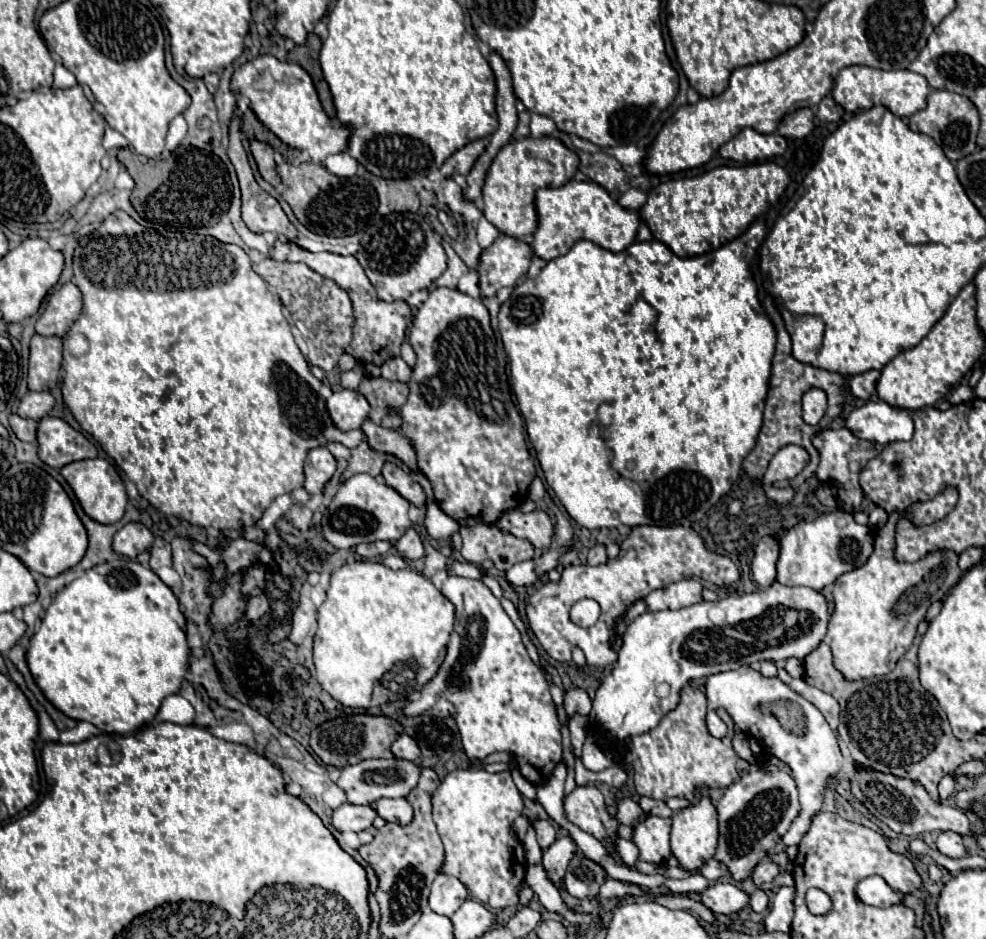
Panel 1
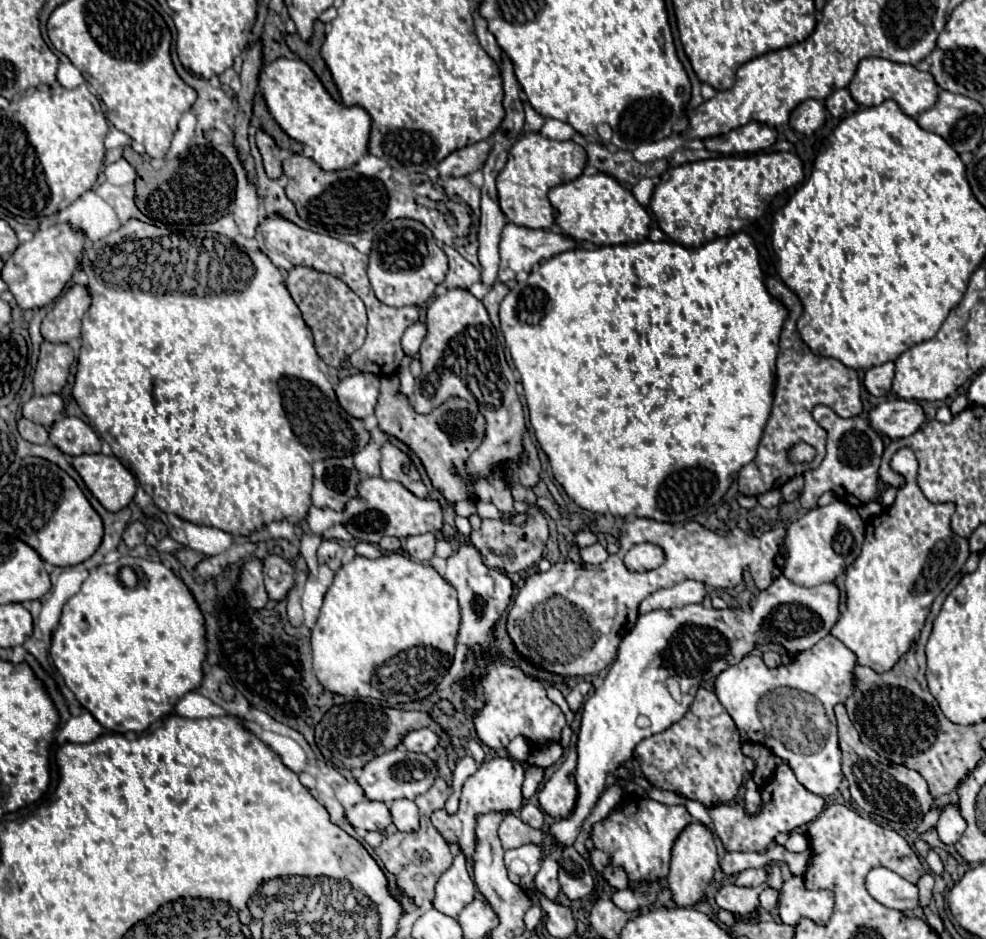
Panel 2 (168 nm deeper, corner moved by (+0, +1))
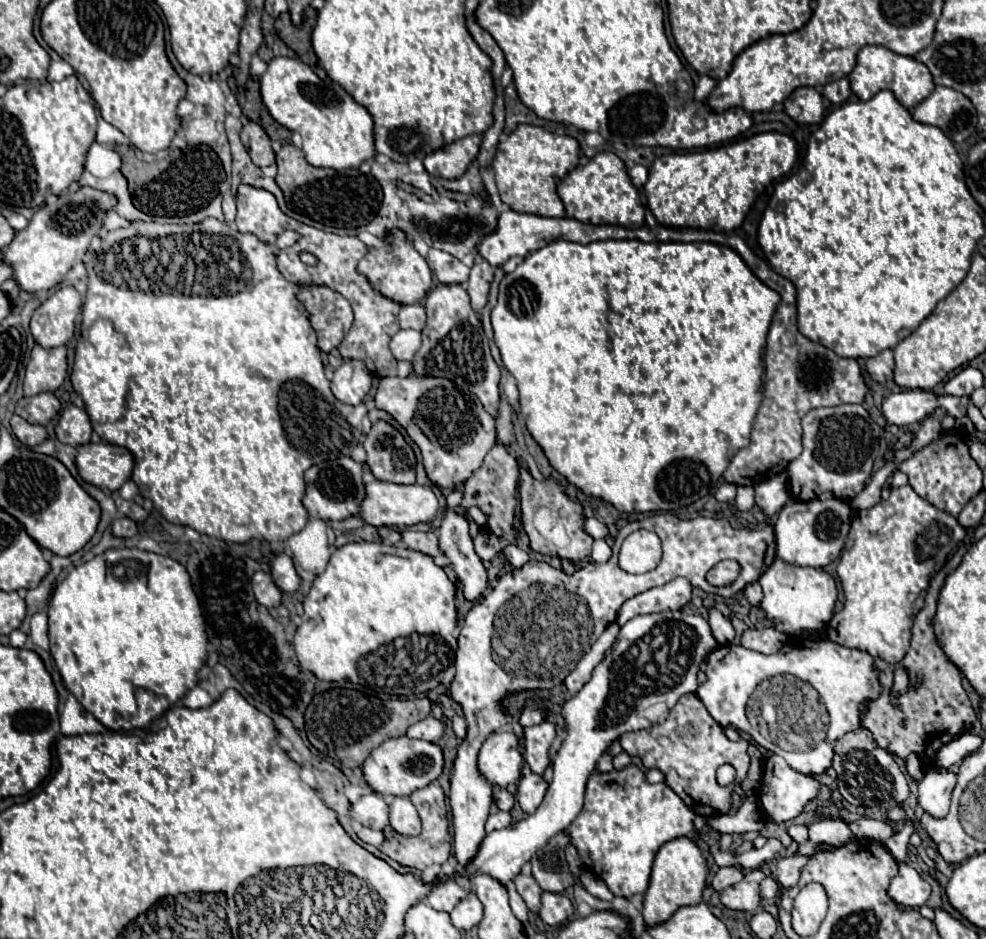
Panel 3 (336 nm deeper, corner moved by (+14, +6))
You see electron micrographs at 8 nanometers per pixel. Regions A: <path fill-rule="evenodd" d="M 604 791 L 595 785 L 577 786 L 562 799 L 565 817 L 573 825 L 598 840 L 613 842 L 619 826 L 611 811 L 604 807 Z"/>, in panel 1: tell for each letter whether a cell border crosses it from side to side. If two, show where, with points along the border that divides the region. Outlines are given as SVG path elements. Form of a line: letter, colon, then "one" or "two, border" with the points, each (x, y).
A: one

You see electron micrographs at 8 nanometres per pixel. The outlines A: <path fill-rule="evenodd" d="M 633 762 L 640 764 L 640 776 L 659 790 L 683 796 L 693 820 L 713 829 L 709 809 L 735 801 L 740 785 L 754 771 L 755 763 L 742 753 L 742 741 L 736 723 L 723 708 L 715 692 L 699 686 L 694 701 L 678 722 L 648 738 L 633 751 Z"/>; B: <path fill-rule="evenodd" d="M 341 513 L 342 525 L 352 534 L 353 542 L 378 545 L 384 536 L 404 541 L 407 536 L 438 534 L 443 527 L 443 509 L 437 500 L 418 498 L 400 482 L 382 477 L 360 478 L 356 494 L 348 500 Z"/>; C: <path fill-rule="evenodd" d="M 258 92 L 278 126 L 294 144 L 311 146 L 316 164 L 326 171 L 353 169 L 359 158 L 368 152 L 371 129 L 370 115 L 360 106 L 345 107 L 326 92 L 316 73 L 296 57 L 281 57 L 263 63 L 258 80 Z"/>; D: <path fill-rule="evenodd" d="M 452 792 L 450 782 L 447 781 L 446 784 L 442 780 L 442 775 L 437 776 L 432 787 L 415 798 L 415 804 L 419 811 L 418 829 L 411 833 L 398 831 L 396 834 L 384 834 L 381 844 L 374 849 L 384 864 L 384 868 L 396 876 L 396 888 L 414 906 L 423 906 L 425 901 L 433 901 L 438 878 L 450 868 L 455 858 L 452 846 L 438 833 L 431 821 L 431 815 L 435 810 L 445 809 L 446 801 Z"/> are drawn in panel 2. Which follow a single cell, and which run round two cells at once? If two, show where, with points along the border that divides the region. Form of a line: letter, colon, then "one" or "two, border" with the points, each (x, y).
A: two, border (685, 799), (697, 799), (709, 808)
B: one
C: one
D: one

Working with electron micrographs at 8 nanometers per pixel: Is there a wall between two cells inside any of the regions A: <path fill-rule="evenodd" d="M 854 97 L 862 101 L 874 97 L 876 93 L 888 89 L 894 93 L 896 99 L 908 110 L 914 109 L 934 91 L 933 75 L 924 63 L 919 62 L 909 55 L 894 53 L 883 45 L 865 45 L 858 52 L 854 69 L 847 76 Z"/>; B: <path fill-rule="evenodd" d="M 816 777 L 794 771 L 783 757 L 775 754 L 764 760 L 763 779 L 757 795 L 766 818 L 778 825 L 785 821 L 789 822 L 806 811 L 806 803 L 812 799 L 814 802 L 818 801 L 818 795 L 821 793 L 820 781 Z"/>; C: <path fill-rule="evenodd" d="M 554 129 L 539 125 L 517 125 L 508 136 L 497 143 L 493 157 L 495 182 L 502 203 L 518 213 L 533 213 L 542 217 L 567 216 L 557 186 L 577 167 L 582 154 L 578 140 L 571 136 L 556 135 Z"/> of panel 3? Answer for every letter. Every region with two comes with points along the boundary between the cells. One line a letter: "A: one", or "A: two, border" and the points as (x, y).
A: one
B: one
C: one

